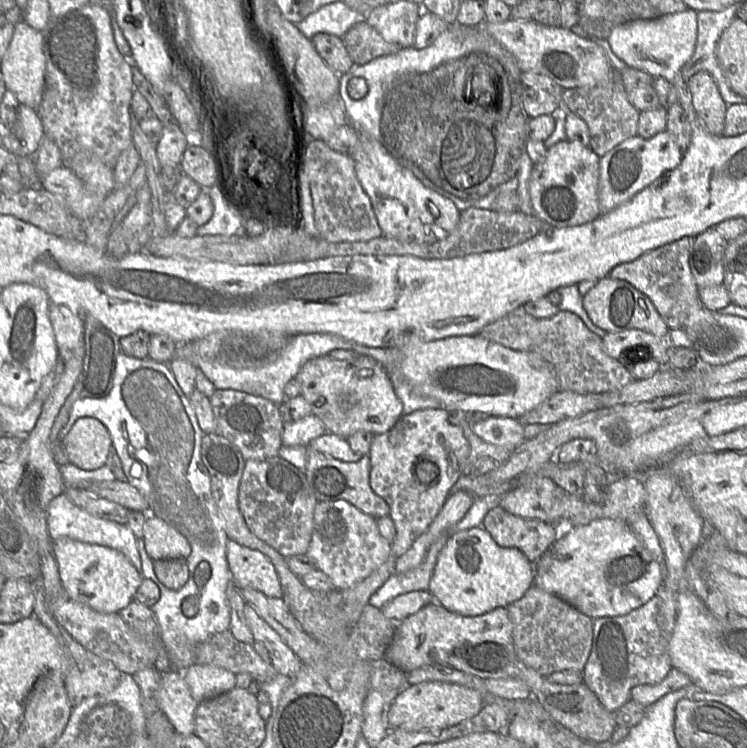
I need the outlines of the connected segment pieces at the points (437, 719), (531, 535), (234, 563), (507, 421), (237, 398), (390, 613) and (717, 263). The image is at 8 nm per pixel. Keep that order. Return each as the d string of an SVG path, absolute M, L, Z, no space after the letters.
M431 681L407 685L391 704L389 728L410 731L444 729L475 716L484 704L479 692L458 684Z
M499 506L489 509L482 528L500 547L516 548L532 563L535 563L556 540L553 524L538 519L521 518Z
M231 539L227 541L226 553L231 582L239 589L250 587L272 598L282 597L279 576L266 555Z
M490 416L471 424L472 432L481 440L512 452L526 440L525 426L517 419Z
M231 389L216 390L210 397L210 404L217 423L217 434L234 444L245 461L278 456L279 449L283 445L284 425L279 405L262 397Z
M413 591L393 598L381 611L396 630L407 617L433 601L429 591Z
M714 227L694 237L689 263L698 287L723 284L727 242Z

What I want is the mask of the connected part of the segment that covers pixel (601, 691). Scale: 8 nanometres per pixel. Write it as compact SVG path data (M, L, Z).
M656 594L627 614L593 620L592 647L582 671L582 683L610 712L614 712L630 699L631 690L635 686L656 684L673 667L668 640L658 623L660 604L661 598Z

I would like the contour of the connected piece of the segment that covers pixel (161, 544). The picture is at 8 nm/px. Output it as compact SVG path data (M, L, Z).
M151 516L144 524L143 540L149 557L159 559L186 559L191 545L177 529L164 520Z

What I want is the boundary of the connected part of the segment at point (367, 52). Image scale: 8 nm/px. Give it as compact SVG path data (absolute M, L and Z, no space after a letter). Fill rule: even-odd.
M366 21L352 26L342 39L354 64L366 64L375 58L395 54L402 48L387 42Z

